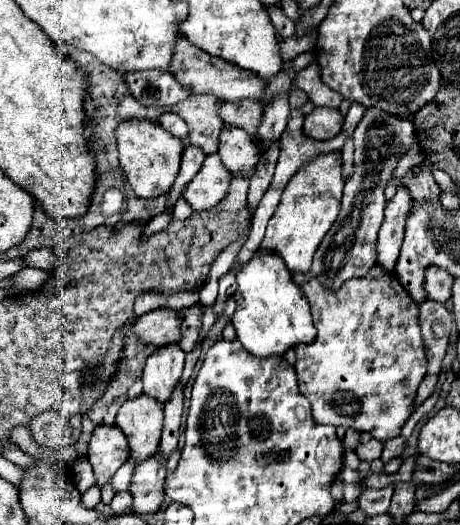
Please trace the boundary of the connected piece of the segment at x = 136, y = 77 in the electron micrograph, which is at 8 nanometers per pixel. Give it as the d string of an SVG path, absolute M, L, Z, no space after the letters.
M134 71L126 73L124 81L130 95L144 107L170 107L190 97L190 93L168 71Z

